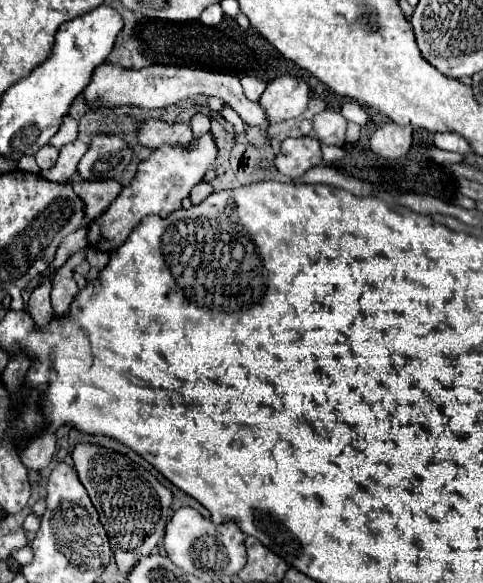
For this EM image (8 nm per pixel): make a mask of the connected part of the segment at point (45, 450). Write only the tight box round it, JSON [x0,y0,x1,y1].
[20,433,56,471]

